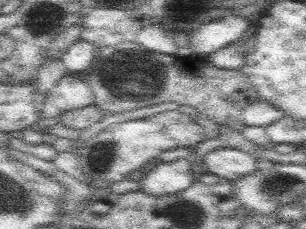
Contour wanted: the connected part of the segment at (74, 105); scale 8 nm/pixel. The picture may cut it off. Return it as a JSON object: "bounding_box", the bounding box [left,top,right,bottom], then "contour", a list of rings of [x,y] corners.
{"bounding_box":[41,73,95,119],"contour":[[[71,73],[63,74],[48,91],[41,117],[57,119],[65,112],[83,109],[94,102],[95,95],[84,76],[75,77]]]}

